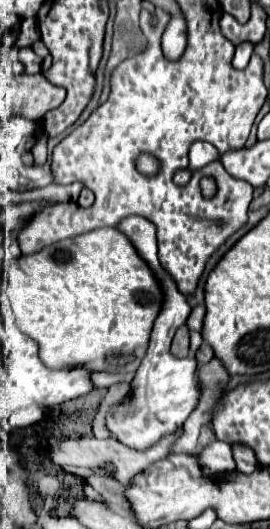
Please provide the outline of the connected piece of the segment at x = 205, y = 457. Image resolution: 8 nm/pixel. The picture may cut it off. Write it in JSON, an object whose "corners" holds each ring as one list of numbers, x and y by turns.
{"corners":[[215,440,201,450,199,461,204,465,204,469,210,473,236,467,234,459,232,459,230,444,219,440]]}

